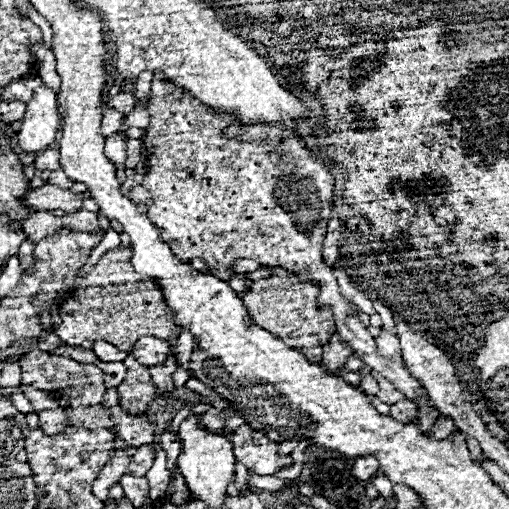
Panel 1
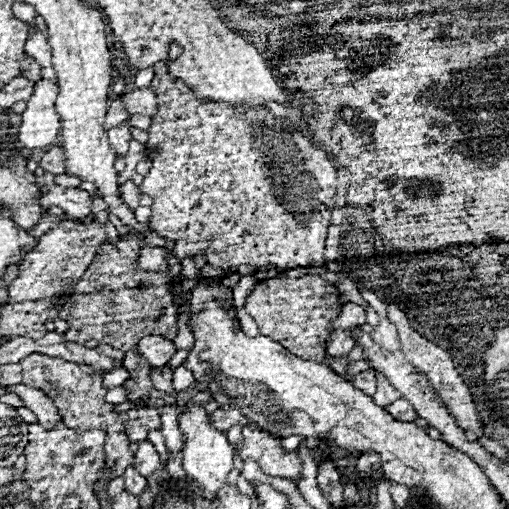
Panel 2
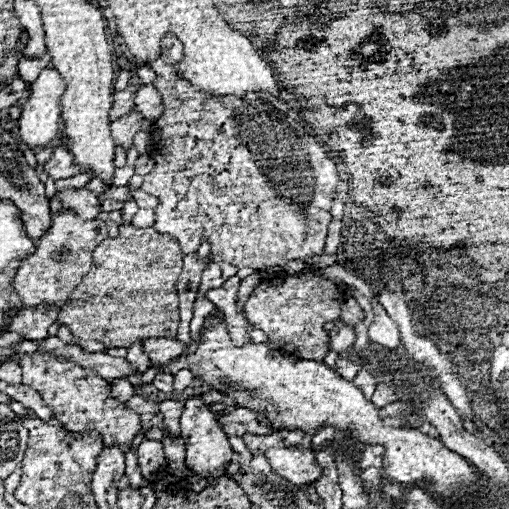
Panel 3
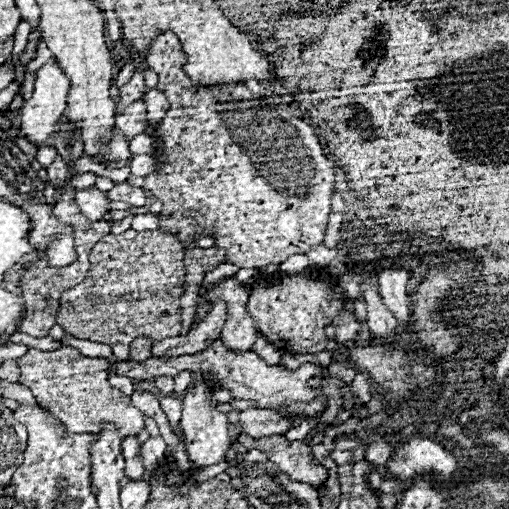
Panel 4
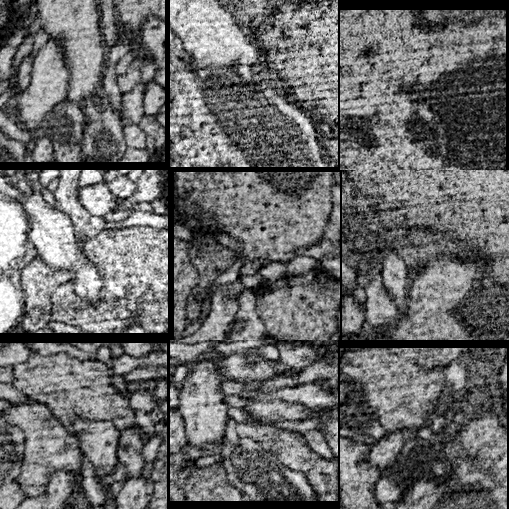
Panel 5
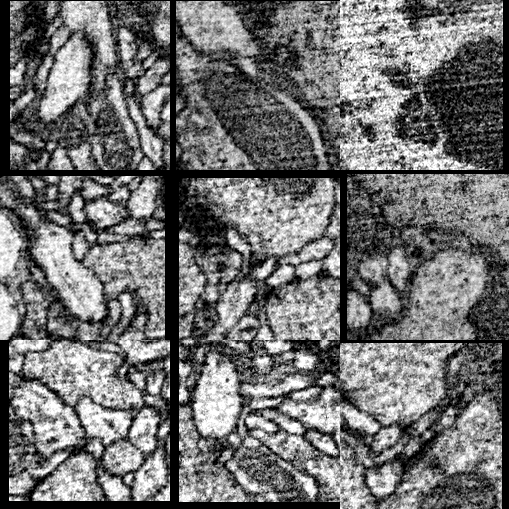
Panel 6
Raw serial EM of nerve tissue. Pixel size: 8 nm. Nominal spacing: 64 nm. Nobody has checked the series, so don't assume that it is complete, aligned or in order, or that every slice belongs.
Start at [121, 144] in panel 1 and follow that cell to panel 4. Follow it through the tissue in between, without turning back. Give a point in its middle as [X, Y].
[133, 121]

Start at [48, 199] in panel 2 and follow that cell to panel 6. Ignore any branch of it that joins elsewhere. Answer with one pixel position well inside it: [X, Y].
[106, 214]

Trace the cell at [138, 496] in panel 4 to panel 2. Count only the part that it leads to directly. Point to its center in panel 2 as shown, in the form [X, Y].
[126, 506]

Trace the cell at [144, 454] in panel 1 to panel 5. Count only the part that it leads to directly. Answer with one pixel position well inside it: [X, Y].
[151, 447]

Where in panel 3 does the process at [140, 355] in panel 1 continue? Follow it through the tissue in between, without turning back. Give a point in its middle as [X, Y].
[161, 350]

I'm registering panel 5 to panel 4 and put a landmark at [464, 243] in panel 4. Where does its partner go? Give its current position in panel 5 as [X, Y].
[466, 243]

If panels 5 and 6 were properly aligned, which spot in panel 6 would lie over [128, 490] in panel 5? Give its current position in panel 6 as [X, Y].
[140, 478]

